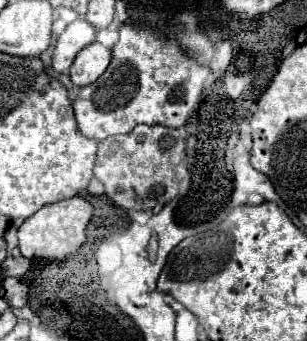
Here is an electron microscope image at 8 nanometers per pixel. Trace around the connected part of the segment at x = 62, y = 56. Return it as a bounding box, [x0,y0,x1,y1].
[52,20,96,74]

